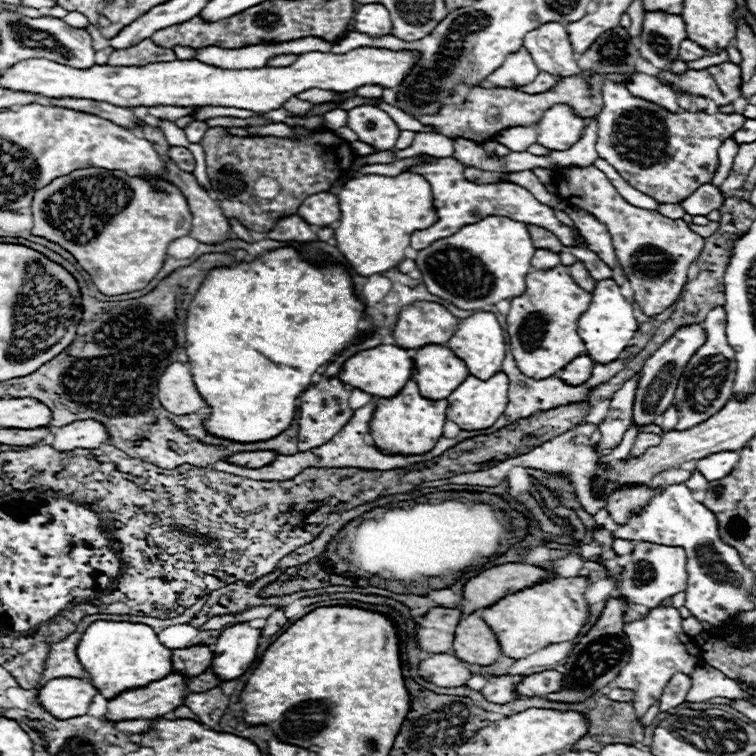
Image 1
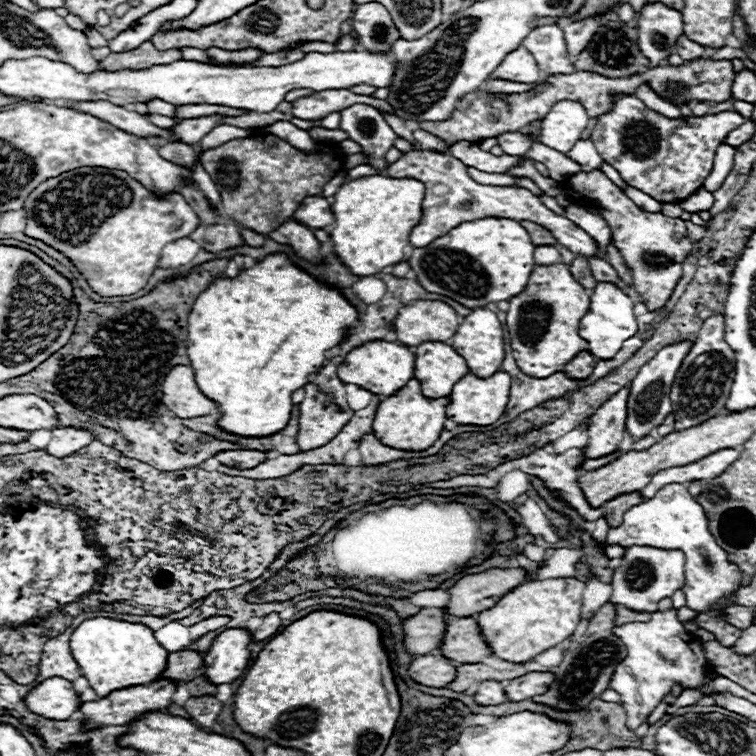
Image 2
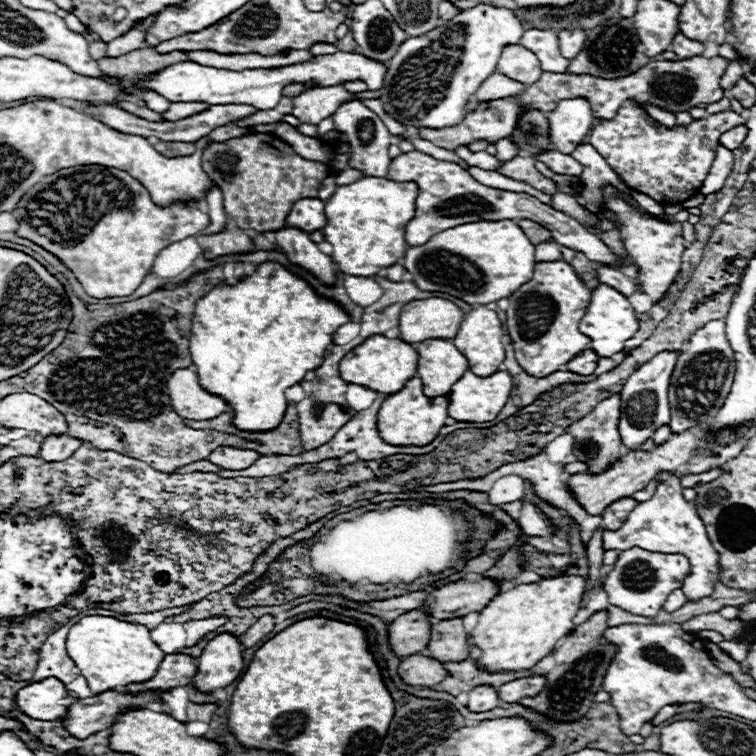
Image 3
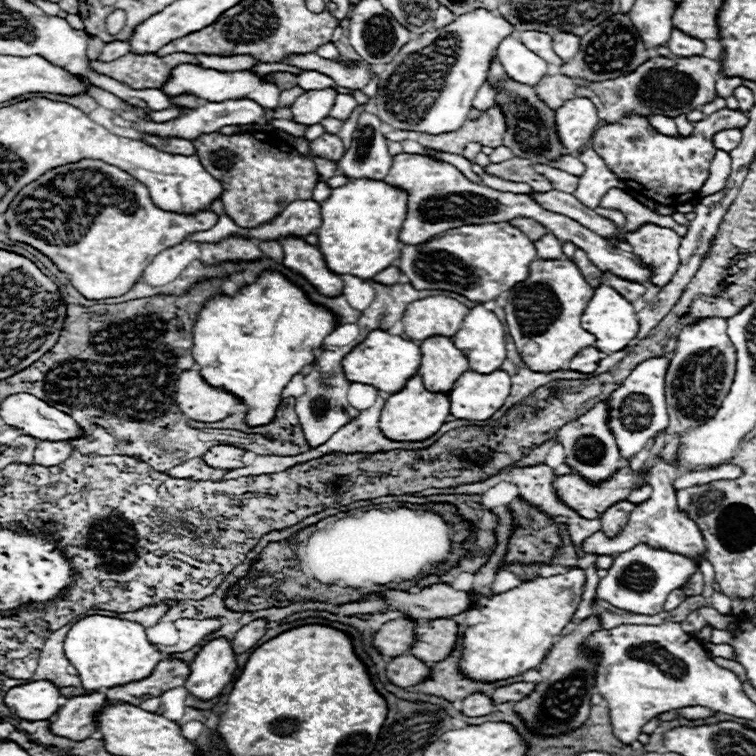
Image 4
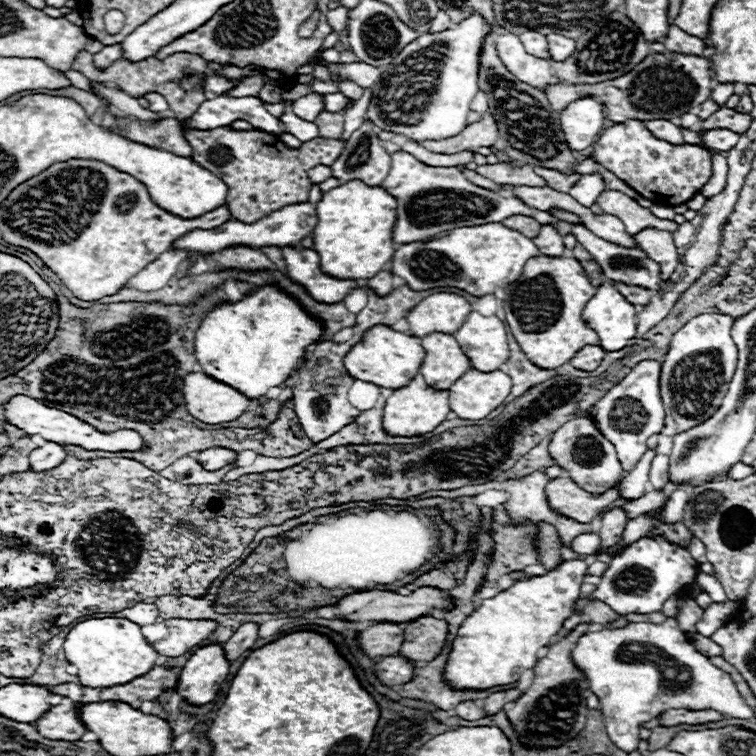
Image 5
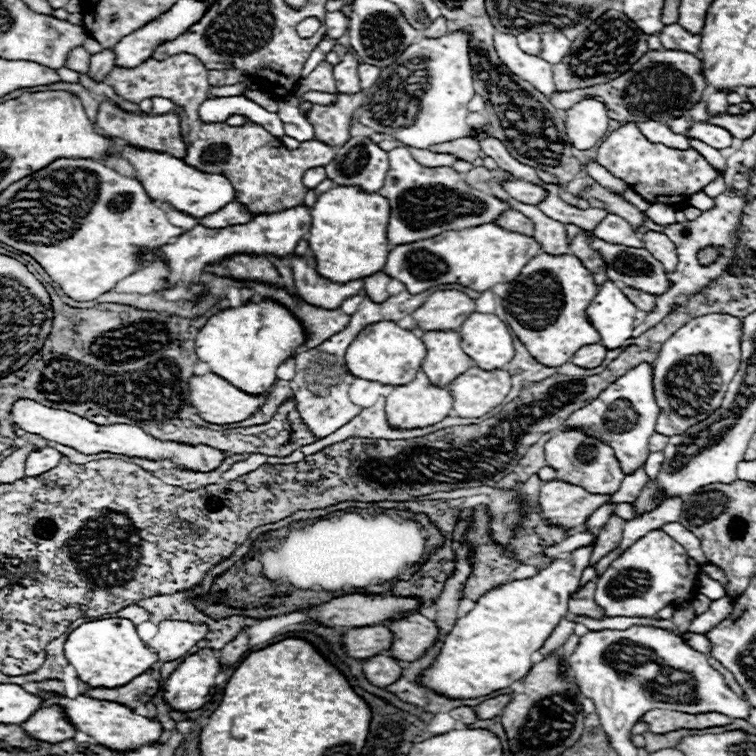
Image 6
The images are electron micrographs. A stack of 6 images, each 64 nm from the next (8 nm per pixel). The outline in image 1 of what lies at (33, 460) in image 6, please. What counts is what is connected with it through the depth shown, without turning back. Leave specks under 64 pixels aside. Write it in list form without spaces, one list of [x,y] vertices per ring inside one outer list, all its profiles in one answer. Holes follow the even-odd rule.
[[[88,418],[88,420],[78,420],[78,422],[72,422],[68,426],[56,428],[52,446],[56,450],[72,450],[72,448],[92,450],[108,440],[110,440],[110,436],[108,436],[106,426],[98,420]]]

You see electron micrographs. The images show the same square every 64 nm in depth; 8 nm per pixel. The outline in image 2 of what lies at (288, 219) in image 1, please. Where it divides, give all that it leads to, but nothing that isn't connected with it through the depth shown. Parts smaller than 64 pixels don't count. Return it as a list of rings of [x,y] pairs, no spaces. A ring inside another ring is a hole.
[[[294,218],[286,220],[284,224],[280,224],[274,232],[268,234],[268,238],[276,240],[280,244],[290,244],[300,258],[306,258],[306,260],[310,260],[314,264],[322,260],[322,256],[318,252],[320,242],[316,240],[314,232],[308,230],[308,228],[304,228],[304,224],[300,224]]]

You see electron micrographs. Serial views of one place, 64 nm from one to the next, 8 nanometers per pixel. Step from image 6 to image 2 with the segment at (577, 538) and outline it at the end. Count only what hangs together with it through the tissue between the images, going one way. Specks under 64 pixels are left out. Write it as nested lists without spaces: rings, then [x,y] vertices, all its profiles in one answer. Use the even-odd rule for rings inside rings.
[[[666,484],[664,488],[660,488],[656,492],[654,498],[644,500],[642,504],[630,508],[624,514],[624,522],[618,528],[610,528],[608,536],[606,536],[608,544],[624,544],[626,548],[638,544],[638,546],[654,546],[654,548],[680,548],[686,554],[686,584],[682,588],[682,592],[686,594],[686,606],[696,610],[698,614],[706,614],[706,616],[722,616],[724,608],[716,608],[710,610],[712,604],[716,604],[720,598],[726,598],[730,594],[734,594],[740,586],[742,586],[742,572],[738,568],[738,564],[728,560],[728,552],[724,552],[724,548],[720,548],[712,536],[712,532],[708,530],[708,516],[704,512],[704,508],[690,496],[688,488],[684,484]]]

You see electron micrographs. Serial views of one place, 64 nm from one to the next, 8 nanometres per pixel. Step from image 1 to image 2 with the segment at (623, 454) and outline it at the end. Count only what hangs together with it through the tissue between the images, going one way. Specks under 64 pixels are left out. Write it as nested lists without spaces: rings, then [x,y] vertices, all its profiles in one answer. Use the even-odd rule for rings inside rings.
[[[616,451],[615,453],[602,457],[600,459],[599,458],[598,459],[587,459],[582,463],[580,468],[584,470],[590,470],[590,471],[595,470],[617,459],[618,457],[620,457],[620,455],[621,455],[621,452]]]

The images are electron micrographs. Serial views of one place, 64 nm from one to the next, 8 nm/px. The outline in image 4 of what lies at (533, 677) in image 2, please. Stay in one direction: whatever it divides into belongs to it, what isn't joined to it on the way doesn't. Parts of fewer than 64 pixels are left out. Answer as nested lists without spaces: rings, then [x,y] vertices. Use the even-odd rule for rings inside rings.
[[[514,682],[502,688],[496,688],[492,694],[492,700],[496,704],[504,704],[504,702],[518,702],[524,696],[528,696],[532,690],[536,688],[536,682]]]

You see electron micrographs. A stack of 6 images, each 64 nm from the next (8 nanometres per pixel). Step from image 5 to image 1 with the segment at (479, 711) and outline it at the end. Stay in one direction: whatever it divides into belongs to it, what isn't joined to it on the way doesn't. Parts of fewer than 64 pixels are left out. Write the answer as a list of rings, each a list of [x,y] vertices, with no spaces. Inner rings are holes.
[[[504,674],[504,676],[494,676],[486,682],[486,686],[482,688],[482,694],[486,700],[494,702],[494,704],[508,704],[512,700],[516,700],[516,686],[524,680],[524,676],[520,674]]]

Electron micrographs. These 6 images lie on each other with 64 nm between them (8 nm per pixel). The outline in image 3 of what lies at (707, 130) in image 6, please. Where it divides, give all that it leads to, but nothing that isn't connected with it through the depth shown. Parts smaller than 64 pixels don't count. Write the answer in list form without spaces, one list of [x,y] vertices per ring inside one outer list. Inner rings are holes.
[[[742,124],[742,126],[736,126],[728,132],[724,132],[724,136],[720,136],[720,144],[726,146],[728,150],[734,150],[744,142],[746,136],[748,136],[748,128],[746,128],[746,124]]]

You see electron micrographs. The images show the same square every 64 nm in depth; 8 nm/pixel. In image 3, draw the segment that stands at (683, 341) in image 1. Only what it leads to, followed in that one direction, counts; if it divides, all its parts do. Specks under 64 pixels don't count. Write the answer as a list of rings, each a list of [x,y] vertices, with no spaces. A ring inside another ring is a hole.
[[[664,350],[658,352],[650,362],[642,364],[624,384],[622,388],[622,416],[620,416],[620,436],[626,446],[632,450],[640,448],[642,442],[646,442],[656,428],[670,422],[670,404],[668,404],[668,386],[670,376],[674,372],[676,360],[680,352],[678,350]]]

